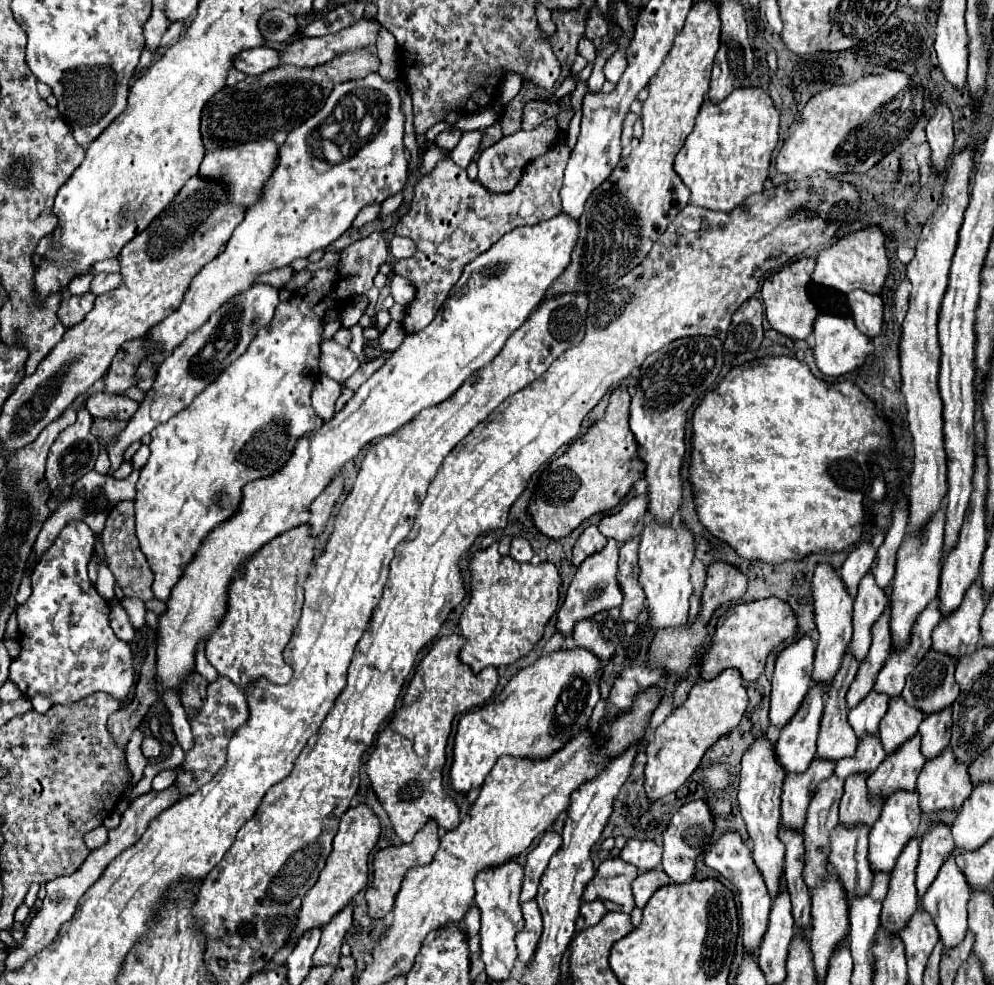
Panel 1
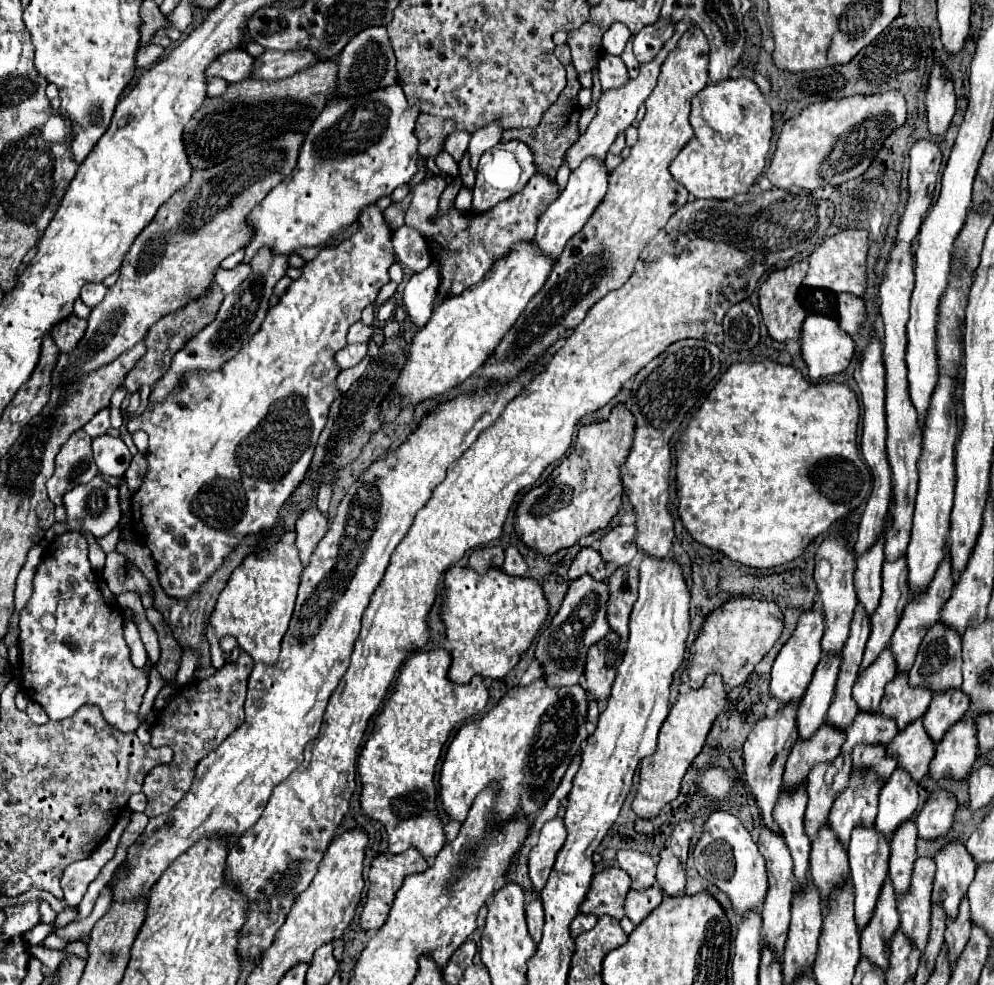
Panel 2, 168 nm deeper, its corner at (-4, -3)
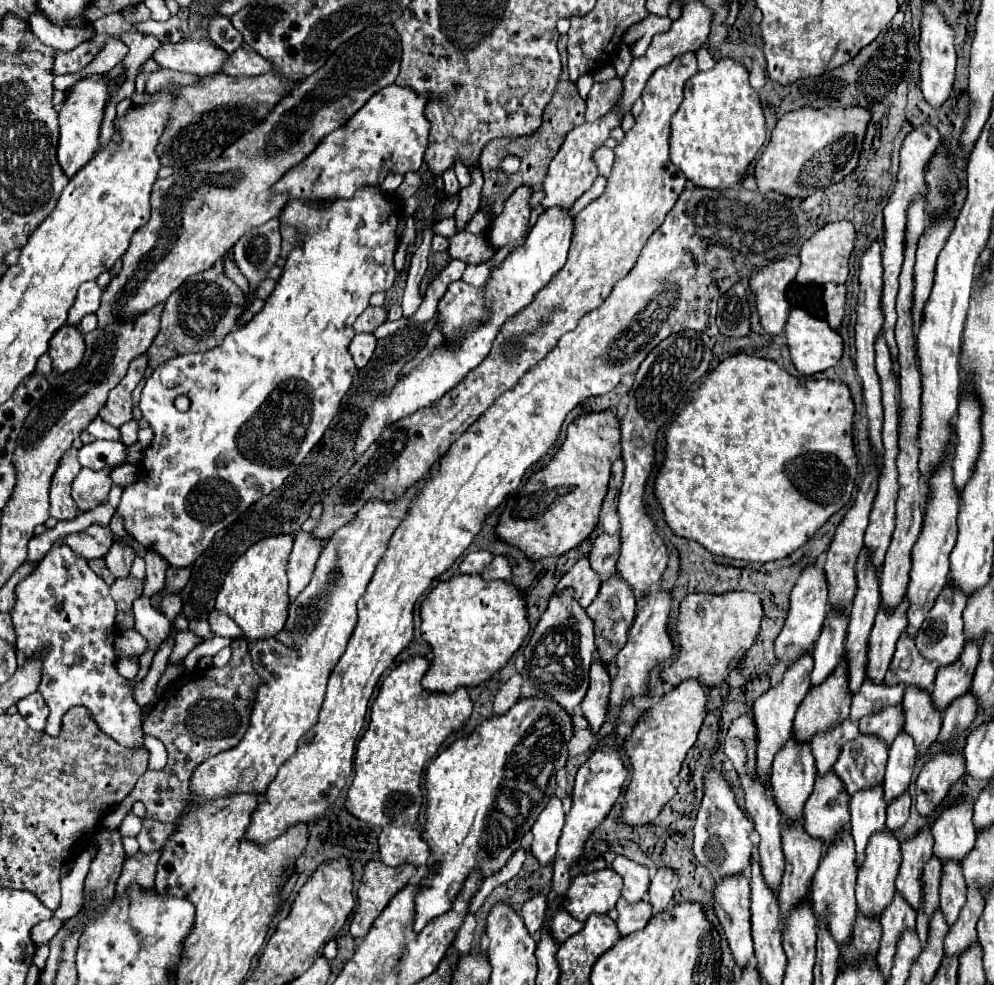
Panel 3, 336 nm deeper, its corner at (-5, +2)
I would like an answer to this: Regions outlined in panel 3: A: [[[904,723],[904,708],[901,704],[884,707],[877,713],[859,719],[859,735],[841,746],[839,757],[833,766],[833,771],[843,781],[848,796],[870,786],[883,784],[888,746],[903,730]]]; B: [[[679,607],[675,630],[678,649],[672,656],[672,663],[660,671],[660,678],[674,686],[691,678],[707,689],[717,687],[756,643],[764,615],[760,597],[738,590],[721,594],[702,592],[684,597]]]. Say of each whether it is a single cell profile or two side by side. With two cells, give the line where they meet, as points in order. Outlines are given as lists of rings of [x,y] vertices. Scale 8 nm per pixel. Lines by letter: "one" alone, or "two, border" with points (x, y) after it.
A: two, border (859, 733), (873, 734), (889, 745)
B: one

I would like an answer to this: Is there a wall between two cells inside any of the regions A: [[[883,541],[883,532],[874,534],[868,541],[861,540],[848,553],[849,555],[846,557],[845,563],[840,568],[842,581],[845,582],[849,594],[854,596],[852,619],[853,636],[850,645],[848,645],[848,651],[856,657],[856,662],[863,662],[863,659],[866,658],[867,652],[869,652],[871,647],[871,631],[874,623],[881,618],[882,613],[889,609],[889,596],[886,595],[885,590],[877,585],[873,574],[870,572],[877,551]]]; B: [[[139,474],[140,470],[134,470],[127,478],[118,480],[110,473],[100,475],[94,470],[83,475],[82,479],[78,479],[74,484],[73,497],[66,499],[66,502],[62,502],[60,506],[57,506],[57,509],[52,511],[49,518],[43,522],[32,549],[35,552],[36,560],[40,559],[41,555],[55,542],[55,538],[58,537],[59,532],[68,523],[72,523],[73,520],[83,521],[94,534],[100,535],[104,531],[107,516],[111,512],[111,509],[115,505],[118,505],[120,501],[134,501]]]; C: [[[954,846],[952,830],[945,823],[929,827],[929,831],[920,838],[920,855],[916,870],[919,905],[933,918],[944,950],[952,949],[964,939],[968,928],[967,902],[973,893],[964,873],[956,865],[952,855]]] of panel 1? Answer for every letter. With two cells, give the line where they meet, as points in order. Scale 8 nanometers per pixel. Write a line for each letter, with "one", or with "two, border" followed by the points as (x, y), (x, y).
A: two, border (869, 572), (858, 581), (855, 595)
B: one
C: two, border (951, 855), (938, 868), (938, 873), (921, 898)

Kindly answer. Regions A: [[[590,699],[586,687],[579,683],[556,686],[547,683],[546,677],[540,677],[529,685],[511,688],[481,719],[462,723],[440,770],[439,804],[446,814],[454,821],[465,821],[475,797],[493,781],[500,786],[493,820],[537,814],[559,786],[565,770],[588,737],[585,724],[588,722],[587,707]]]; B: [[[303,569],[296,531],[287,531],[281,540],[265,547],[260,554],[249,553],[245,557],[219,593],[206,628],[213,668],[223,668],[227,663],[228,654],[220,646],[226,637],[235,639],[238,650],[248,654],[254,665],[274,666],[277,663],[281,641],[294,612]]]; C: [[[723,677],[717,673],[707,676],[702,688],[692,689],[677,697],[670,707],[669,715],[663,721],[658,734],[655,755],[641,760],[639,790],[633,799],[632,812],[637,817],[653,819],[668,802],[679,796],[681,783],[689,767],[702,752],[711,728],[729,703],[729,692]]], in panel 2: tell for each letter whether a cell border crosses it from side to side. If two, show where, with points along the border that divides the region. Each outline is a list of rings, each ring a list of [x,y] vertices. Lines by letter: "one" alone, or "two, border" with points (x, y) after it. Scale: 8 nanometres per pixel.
A: one
B: one
C: one

